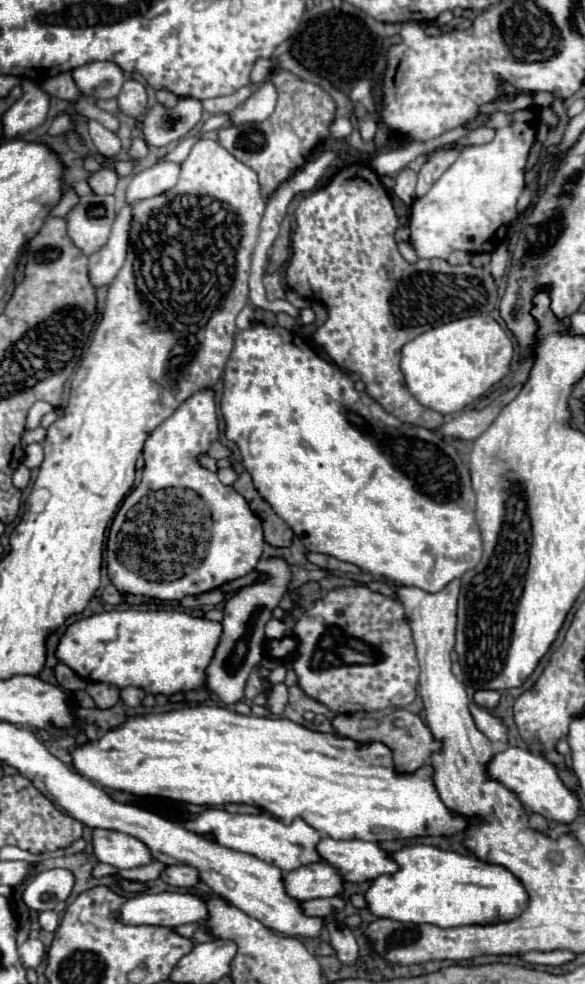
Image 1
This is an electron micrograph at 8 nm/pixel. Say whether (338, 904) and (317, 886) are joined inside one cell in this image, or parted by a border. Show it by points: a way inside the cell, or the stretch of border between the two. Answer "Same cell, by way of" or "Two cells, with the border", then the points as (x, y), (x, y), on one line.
Two cells, with the border (302, 902), (306, 900), (315, 900), (318, 898), (324, 899), (331, 898), (334, 896), (340, 896)

